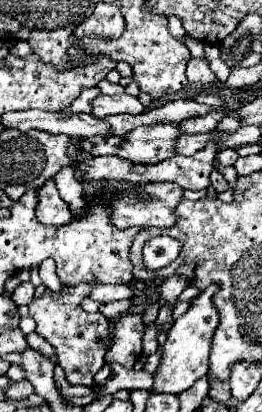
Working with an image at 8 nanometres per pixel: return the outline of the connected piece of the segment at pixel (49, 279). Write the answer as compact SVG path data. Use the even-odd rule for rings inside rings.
M46 259L46 261L40 263L38 275L40 275L42 283L44 283L48 289L56 289L56 291L60 291L62 283L56 279L56 269L54 269L54 263L52 263L50 259Z

